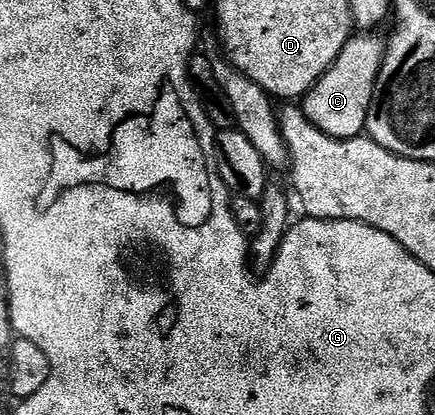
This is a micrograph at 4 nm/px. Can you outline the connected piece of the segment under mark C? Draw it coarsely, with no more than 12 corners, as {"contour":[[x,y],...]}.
{"contour":[[353,34],[303,96],[304,116],[335,139],[368,126],[386,50]]}

